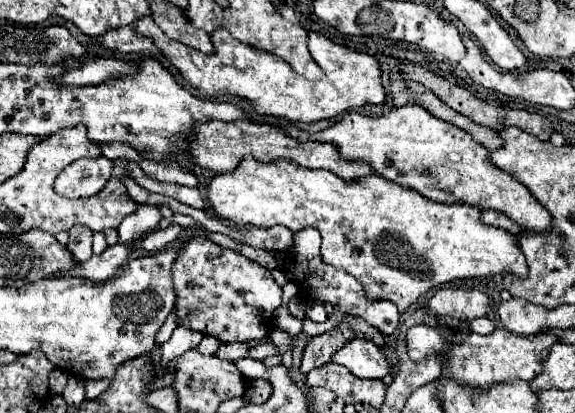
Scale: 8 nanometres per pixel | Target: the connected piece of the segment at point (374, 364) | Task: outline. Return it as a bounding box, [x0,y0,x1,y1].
[333,339,393,379]

